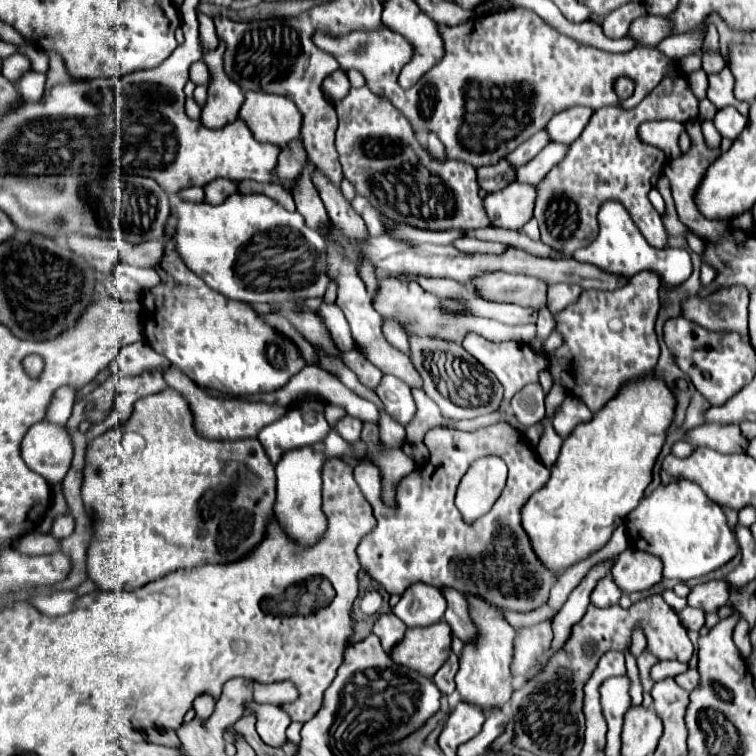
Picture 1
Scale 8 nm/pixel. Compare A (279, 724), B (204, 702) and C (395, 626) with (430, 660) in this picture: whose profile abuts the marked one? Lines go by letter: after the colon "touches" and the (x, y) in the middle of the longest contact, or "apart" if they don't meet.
A: apart
B: apart
C: touches (398, 641)

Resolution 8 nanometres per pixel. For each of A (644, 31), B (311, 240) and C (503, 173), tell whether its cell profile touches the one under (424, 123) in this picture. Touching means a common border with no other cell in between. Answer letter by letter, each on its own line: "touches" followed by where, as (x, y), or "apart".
A: touches (645, 46)
B: apart
C: touches (490, 164)

